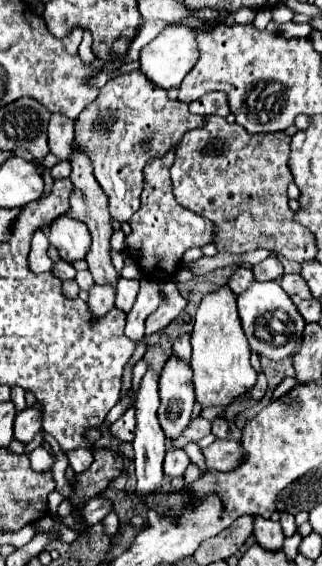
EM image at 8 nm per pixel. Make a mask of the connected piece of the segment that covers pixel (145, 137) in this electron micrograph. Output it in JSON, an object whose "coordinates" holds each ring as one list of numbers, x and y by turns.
{"coordinates":[[132,71,112,77,96,101,92,101,76,119,74,147,82,147,94,161,94,177,108,195,110,215,116,221,128,221,140,207,144,189,142,167,152,157,162,157,186,131,202,125,204,117,192,115,184,101,170,101,164,89,150,85,142,73]]}

